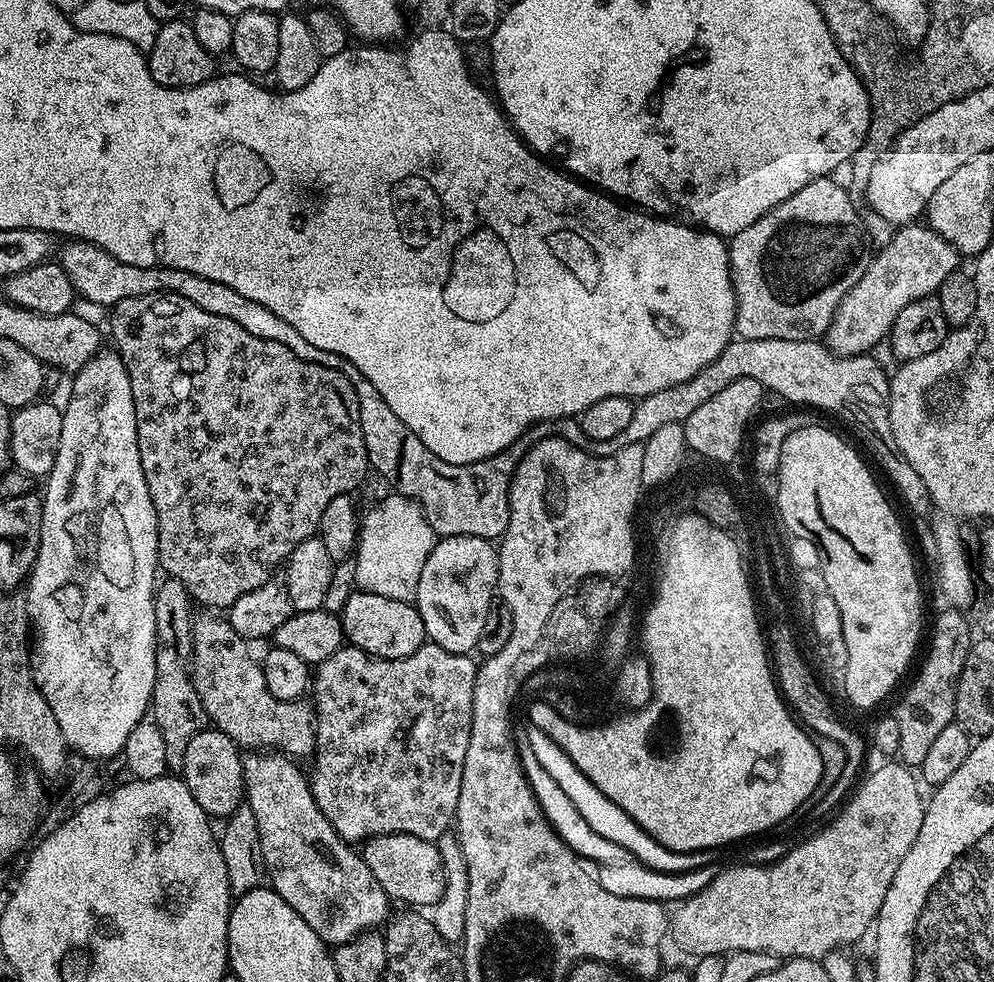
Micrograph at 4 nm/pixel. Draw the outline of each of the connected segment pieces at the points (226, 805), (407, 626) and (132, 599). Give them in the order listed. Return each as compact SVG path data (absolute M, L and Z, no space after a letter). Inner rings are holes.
M205 726L186 746L186 758L182 769L184 785L194 794L194 802L202 806L209 818L233 816L245 799L244 762L241 749L225 732L215 726Z
M353 590L342 613L344 639L351 647L362 650L367 656L381 660L406 658L426 642L426 626L415 603L398 598L382 598Z
M101 350L96 353L82 370L71 377L72 397L68 400L68 409L62 412L62 434L58 442L58 454L54 458L54 466L48 471L43 481L42 530L40 545L36 551L36 560L26 581L26 603L28 606L28 623L34 639L31 641L32 673L38 690L42 690L42 698L50 702L50 710L54 710L54 718L58 718L58 730L62 730L62 738L66 738L69 749L78 755L97 762L105 762L111 756L119 757L126 746L126 738L130 738L130 730L138 726L140 720L149 715L156 677L156 627L154 626L154 594L158 583L158 518L154 510L154 502L150 498L150 490L146 486L146 478L142 474L142 462L138 454L138 430L136 429L136 411L134 410L134 394L130 390L130 374L115 350Z

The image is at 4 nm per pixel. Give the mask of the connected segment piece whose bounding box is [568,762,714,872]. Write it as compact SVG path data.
M574 762L568 764L568 774L570 774L568 782L574 784L576 794L582 794L584 812L588 812L587 818L592 818L594 826L604 826L602 838L610 838L610 842L630 850L630 854L634 854L649 868L658 872L688 872L691 868L703 868L704 865L713 863L714 857L711 851L675 852L662 846L662 842L650 838L650 834L646 834L646 830L642 830L642 826L634 822L634 818L630 818L622 809L614 806L614 802L610 802L610 798L606 798L606 794L602 794L602 790L598 790L598 786L594 786L594 782L590 782L590 778L586 778L586 774L582 774L582 770L574 766Z

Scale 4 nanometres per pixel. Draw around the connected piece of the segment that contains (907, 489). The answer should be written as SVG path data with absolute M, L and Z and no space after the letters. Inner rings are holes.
M75 238L69 239L65 244L68 245L61 250L60 256L58 252L58 263L62 266L62 270L66 270L79 299L111 306L122 302L122 298L138 298L142 294L173 292L178 294L178 298L186 298L186 302L194 302L194 306L206 310L206 314L218 314L222 318L230 318L230 322L238 322L238 326L242 326L242 330L254 334L254 338L266 338L266 342L278 342L282 346L294 350L294 354L298 354L298 358L302 358L306 362L314 362L338 370L338 374L345 376L350 382L350 386L354 386L354 394L360 403L360 425L362 426L362 438L366 442L369 465L378 475L385 476L396 487L393 489L399 495L420 503L430 526L440 538L445 536L477 536L483 540L499 541L510 522L512 473L516 471L516 467L522 462L524 455L539 440L544 440L547 436L556 436L560 440L565 440L582 450L586 450L591 456L618 454L618 450L622 450L626 446L643 444L645 440L650 438L650 434L655 434L662 426L683 424L686 418L690 418L690 414L694 414L694 410L698 410L698 406L702 406L710 398L714 398L714 394L718 394L724 387L730 386L730 382L738 382L738 378L754 378L754 382L762 382L765 390L771 395L773 392L774 395L789 400L792 403L789 405L807 406L809 409L825 408L826 411L841 416L846 423L853 424L862 435L869 436L869 450L880 459L881 466L888 471L888 476L892 479L893 486L900 491L901 498L916 512L929 511L930 508L928 491L922 478L918 478L918 470L914 470L914 466L910 466L910 462L906 462L906 458L900 453L892 437L890 418L888 417L890 376L887 371L884 373L883 366L875 360L875 355L872 354L836 356L828 349L827 343L821 342L819 339L754 338L753 340L742 340L734 338L728 343L726 350L722 350L722 354L718 354L718 358L714 358L714 362L710 362L710 366L706 366L694 378L690 378L686 382L678 382L678 386L670 386L667 390L658 390L658 394L639 397L635 401L634 418L630 418L630 422L615 438L606 438L606 442L598 442L583 432L579 419L567 416L561 420L545 420L543 424L536 424L533 428L528 428L510 446L506 446L506 450L502 450L482 462L451 464L450 462L442 462L442 458L438 458L438 454L426 450L422 438L418 438L418 434L414 434L414 430L410 430L410 426L406 426L406 422L402 422L402 418L398 418L398 414L394 414L394 410L390 410L390 406L386 406L386 398L382 398L382 394L378 394L378 390L374 390L374 386L360 373L358 366L346 362L346 358L342 358L338 354L330 354L326 350L318 350L318 346L310 346L310 342L306 342L306 338L302 338L302 334L298 334L298 330L294 330L294 326L290 326L290 322L278 318L278 314L274 314L274 310L266 310L266 306L262 306L262 302L253 302L243 294L238 294L238 290L230 290L230 286L222 286L222 282L214 282L210 278L202 278L198 274L190 274L186 270L130 266L126 262L118 262L118 258L114 258L109 252L99 248L97 244L87 244L86 241Z

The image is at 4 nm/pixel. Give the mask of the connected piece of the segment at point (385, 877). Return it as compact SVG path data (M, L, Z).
M401 832L374 836L363 841L362 855L366 866L370 866L370 874L374 874L376 882L382 886L382 890L386 890L386 894L393 901L405 900L408 903L405 905L408 906L431 906L438 902L438 898L442 898L442 858L433 841L414 838Z

